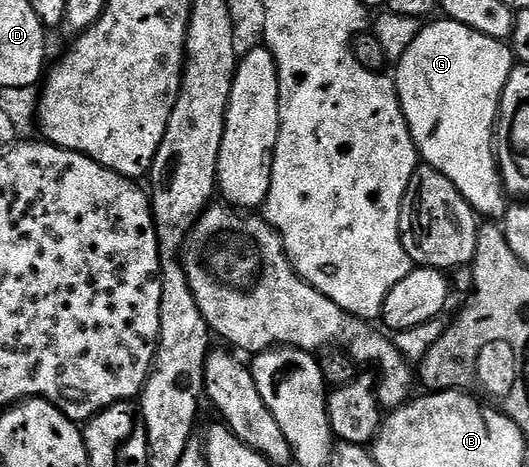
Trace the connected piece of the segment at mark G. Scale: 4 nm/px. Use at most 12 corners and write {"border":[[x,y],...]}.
{"border":[[439,17],[397,60],[420,160],[502,220],[512,48]]}

